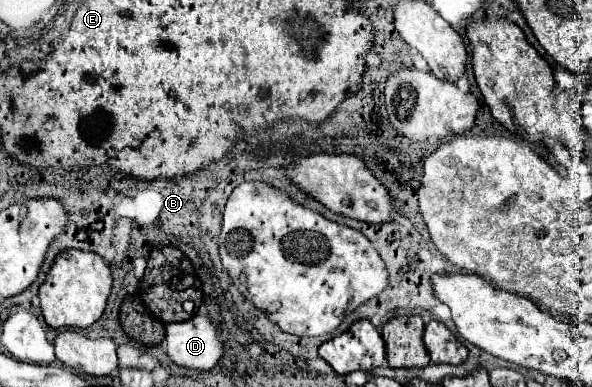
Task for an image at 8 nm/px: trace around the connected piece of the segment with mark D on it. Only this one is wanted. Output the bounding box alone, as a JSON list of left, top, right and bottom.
[164,315,222,371]

